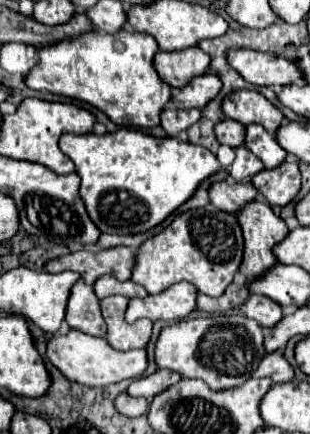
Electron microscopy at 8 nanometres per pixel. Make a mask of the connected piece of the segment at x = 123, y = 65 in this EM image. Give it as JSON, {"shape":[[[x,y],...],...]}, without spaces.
{"shape":[[[91,29],[59,43],[37,47],[37,65],[25,75],[25,85],[81,99],[103,111],[119,127],[155,127],[159,113],[171,97],[171,87],[153,69],[157,41],[139,31],[121,29],[119,33],[99,33]]]}

